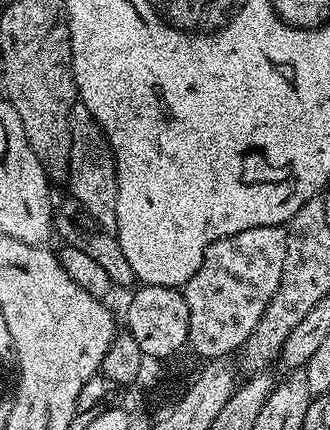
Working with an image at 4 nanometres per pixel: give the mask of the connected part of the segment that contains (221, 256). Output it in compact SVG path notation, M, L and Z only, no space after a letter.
M263 226L219 238L203 254L199 270L195 270L191 281L191 348L205 360L232 357L233 351L244 349L247 338L259 326L263 310L277 293L279 278L283 274L283 258L287 250L286 229L281 226Z

